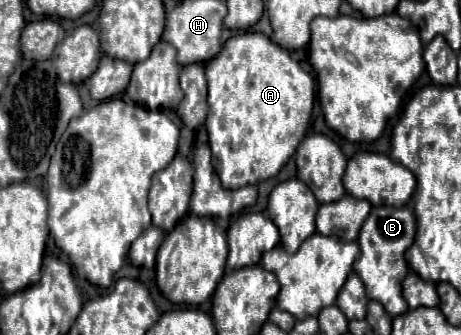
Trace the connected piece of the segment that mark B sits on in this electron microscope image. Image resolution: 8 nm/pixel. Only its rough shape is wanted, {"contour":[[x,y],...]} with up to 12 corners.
{"contour":[[372,207],[360,229],[368,299],[392,317],[408,311],[400,279],[416,219],[406,207]]}

